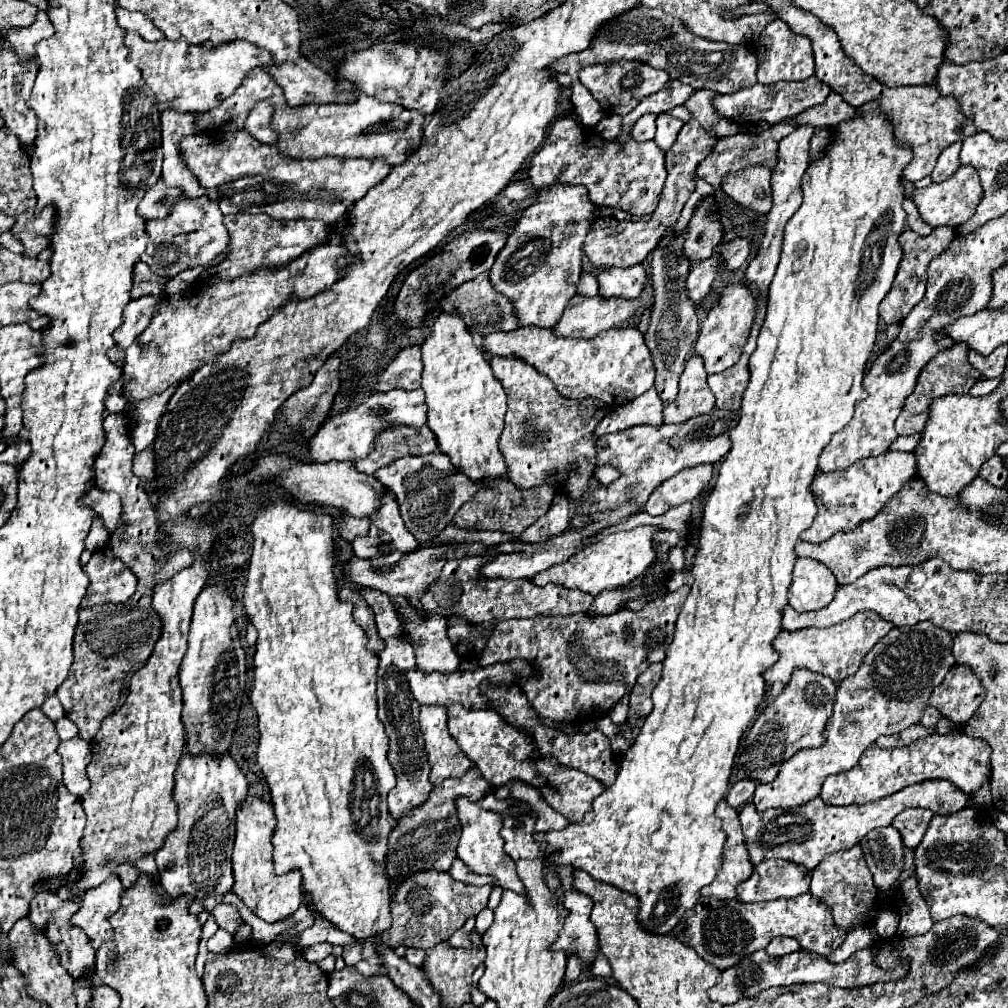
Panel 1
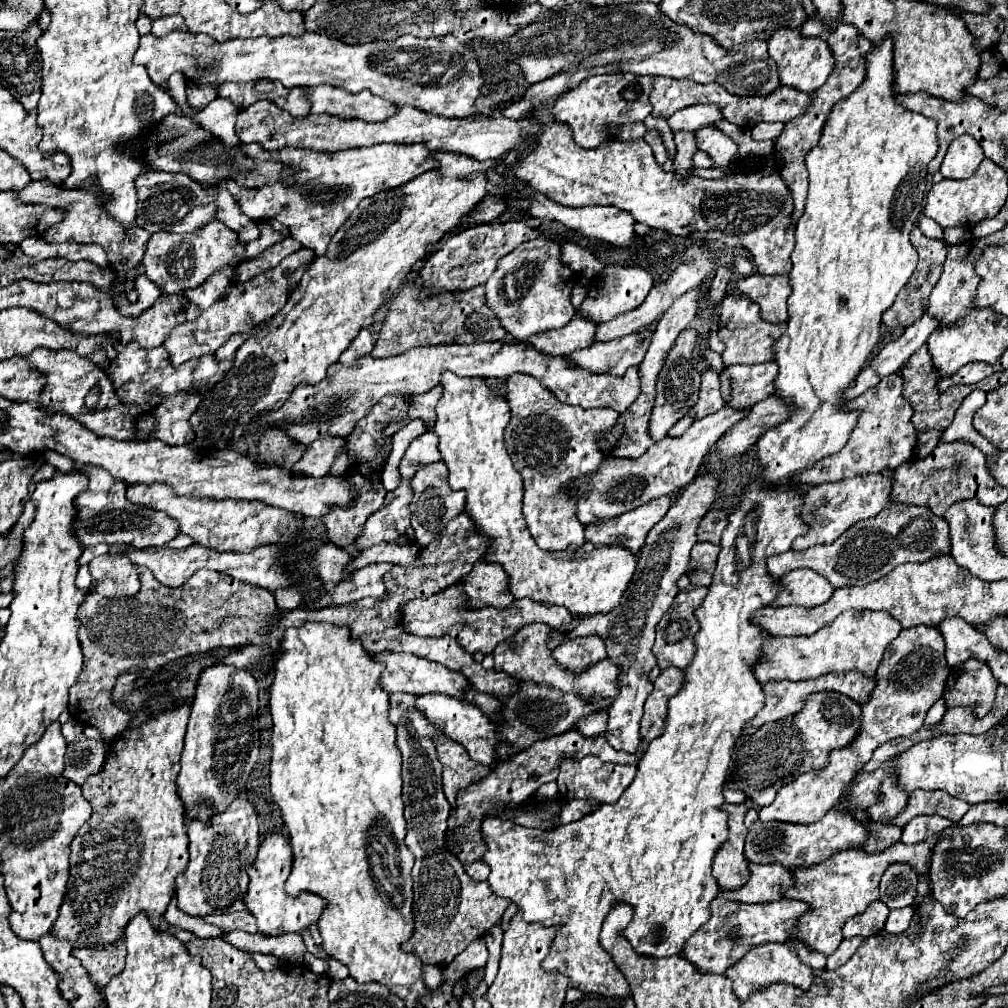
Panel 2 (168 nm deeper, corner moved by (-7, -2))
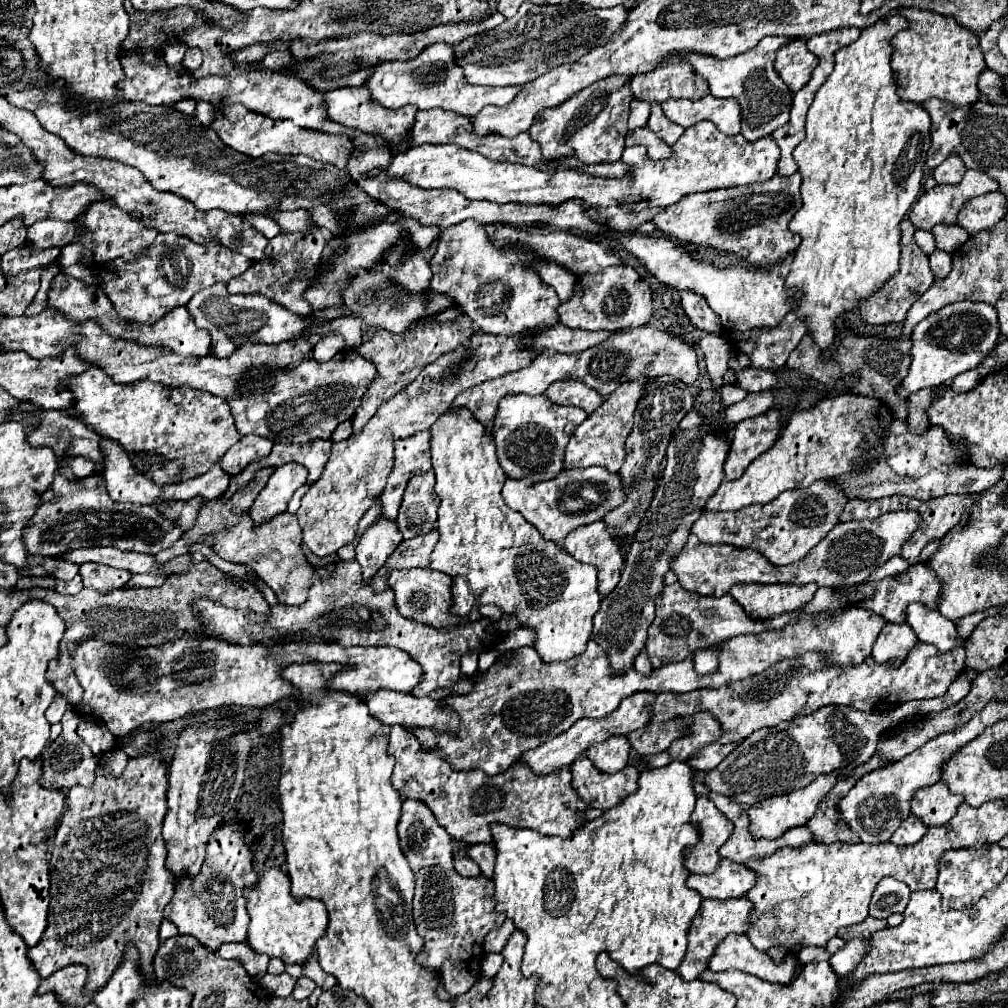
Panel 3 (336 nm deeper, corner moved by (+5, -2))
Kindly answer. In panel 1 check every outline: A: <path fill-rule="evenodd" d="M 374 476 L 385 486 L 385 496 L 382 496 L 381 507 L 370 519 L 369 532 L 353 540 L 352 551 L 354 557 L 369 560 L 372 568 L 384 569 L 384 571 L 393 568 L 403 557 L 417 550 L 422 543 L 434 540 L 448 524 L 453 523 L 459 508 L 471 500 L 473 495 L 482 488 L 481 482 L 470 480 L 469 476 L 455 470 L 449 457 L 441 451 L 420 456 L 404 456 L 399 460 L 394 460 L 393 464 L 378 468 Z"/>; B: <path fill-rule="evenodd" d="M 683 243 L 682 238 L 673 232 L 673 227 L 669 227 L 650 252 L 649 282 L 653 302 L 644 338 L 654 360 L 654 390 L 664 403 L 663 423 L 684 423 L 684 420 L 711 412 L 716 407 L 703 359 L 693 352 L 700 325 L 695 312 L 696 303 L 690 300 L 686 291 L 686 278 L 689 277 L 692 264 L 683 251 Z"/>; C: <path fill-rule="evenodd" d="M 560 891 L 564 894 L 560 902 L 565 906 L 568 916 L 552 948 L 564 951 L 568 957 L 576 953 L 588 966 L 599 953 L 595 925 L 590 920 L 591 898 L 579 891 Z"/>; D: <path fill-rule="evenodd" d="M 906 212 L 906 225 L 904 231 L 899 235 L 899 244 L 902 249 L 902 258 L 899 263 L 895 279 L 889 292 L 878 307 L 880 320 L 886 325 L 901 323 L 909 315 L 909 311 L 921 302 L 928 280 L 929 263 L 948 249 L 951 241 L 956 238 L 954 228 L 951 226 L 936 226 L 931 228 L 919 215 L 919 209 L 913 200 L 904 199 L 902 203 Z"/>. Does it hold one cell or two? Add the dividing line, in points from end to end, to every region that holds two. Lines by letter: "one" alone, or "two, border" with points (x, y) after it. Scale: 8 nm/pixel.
A: two, border (386, 491), (389, 490), (393, 494), (404, 526), (421, 543)
B: two, border (693, 352), (685, 360), (678, 380), (676, 395), (670, 401), (664, 403)
C: one
D: two, border (905, 228), (911, 229), (918, 235), (926, 235), (932, 228)

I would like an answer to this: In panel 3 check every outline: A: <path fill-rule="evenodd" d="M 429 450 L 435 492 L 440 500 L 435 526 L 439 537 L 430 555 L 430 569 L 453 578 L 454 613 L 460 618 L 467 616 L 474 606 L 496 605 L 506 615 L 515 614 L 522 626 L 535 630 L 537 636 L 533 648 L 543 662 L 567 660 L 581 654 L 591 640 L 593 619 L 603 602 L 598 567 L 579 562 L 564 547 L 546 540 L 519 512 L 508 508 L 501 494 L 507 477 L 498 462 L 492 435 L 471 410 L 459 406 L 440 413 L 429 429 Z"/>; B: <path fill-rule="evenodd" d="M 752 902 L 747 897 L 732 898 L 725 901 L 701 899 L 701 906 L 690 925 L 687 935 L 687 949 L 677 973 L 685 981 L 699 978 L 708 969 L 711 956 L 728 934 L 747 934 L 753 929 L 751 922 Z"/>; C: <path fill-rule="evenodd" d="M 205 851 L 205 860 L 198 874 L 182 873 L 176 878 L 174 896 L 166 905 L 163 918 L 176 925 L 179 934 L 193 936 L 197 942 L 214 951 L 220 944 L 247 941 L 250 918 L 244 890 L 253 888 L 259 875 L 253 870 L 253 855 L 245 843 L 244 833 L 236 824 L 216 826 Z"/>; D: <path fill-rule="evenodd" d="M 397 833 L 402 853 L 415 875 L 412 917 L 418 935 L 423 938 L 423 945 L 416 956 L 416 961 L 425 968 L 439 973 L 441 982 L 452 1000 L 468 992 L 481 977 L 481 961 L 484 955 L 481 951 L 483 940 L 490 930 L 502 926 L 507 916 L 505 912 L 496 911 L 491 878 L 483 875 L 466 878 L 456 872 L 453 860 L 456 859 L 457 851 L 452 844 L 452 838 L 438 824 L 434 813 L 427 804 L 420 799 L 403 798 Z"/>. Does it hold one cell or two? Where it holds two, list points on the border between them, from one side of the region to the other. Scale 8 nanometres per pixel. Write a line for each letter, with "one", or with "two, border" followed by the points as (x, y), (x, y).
A: one
B: one
C: one
D: one

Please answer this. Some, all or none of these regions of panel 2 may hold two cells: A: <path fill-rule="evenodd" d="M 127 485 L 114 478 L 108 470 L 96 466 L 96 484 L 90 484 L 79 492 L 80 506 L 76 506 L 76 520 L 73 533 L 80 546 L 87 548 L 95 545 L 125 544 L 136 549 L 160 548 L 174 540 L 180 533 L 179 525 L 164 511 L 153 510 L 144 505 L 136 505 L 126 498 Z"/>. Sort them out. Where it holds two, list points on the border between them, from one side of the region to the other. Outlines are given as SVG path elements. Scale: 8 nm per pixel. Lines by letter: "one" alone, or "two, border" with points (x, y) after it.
A: one

